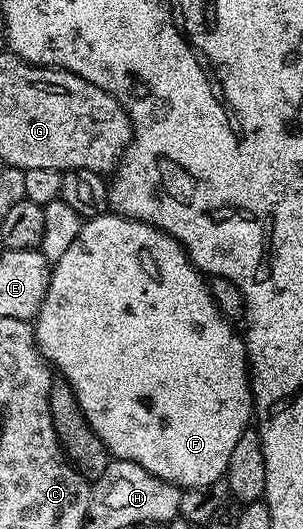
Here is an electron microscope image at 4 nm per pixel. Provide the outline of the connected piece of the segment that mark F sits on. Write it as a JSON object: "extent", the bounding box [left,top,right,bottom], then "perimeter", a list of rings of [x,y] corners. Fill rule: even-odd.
{"extent":[35,211,255,490],"perimeter":[[[106,211],[99,217],[90,217],[82,224],[79,235],[75,235],[75,243],[71,243],[71,248],[63,254],[63,259],[52,266],[47,295],[35,318],[37,350],[56,370],[60,380],[65,381],[71,391],[75,391],[75,399],[79,399],[79,407],[87,423],[91,423],[91,431],[99,435],[110,458],[139,463],[139,467],[151,471],[151,475],[172,485],[180,485],[182,490],[208,489],[210,485],[218,484],[225,476],[235,442],[245,429],[250,428],[252,421],[249,420],[254,420],[255,417],[249,358],[245,356],[242,334],[233,329],[236,328],[221,314],[219,307],[215,307],[215,299],[211,299],[209,286],[201,270],[191,264],[184,247],[171,234],[164,233],[155,225],[130,217],[120,217],[112,211]]]}

